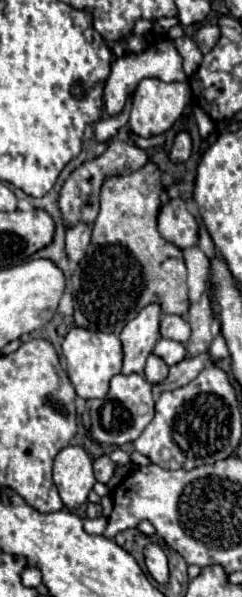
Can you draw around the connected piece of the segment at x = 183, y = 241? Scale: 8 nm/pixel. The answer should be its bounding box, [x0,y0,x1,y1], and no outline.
[158,198,198,248]

